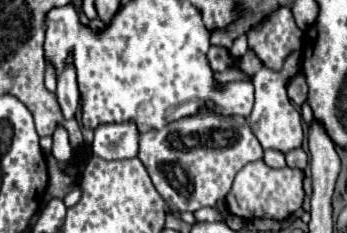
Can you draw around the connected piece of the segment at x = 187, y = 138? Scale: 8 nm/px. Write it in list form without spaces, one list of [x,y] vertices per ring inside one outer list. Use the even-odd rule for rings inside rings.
[[[210,106],[200,108],[196,116],[186,116],[176,122],[166,124],[162,130],[150,130],[140,136],[140,154],[138,158],[144,162],[156,190],[166,200],[168,212],[194,212],[204,206],[214,206],[218,200],[224,200],[232,188],[236,172],[264,156],[260,142],[252,136],[248,128],[248,120],[244,116],[216,116]]]

